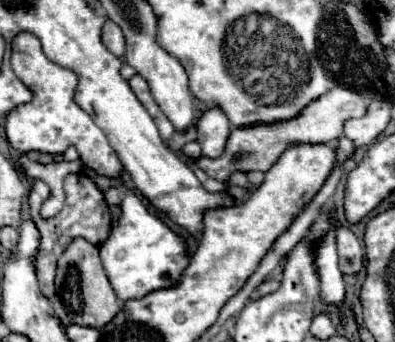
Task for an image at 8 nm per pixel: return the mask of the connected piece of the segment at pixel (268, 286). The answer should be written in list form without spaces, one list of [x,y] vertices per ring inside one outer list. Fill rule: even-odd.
[[[265,280],[265,282],[261,282],[261,284],[257,286],[257,290],[251,294],[251,300],[257,300],[257,298],[261,298],[261,296],[265,296],[265,294],[271,294],[271,292],[275,292],[279,286],[281,286],[281,284],[279,284],[277,280]]]

